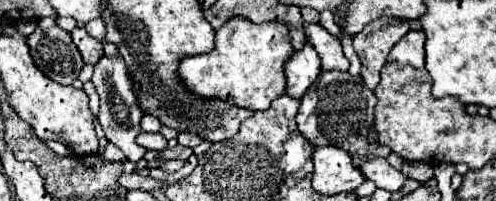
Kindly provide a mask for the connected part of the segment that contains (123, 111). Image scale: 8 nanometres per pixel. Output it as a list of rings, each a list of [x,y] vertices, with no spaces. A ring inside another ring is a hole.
[[[122,56],[116,58],[100,58],[94,64],[94,76],[92,76],[92,84],[96,86],[96,92],[100,96],[100,114],[98,114],[98,122],[102,126],[102,130],[106,132],[106,138],[116,144],[130,162],[138,162],[144,156],[144,148],[136,144],[136,136],[140,132],[140,118],[144,116],[142,110],[136,104],[136,96],[132,92],[132,80],[128,76],[126,64]]]

